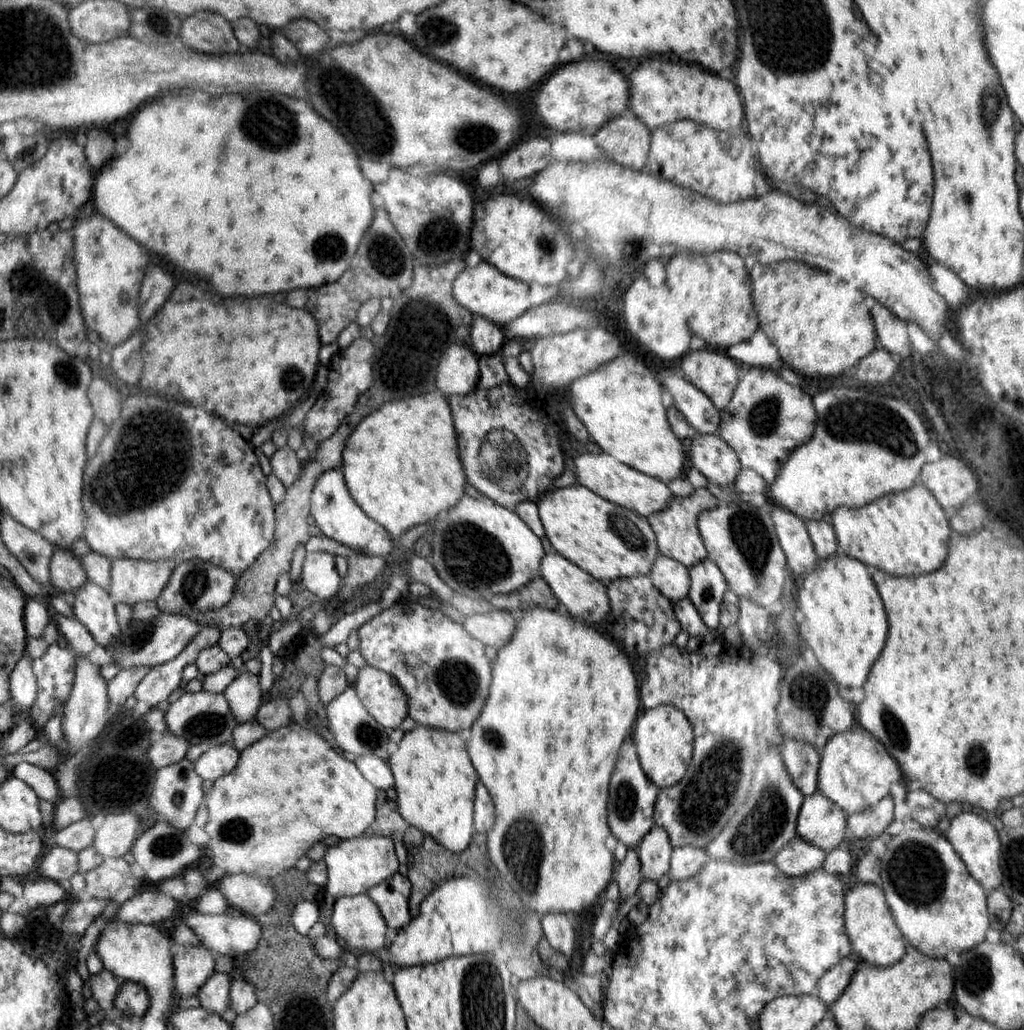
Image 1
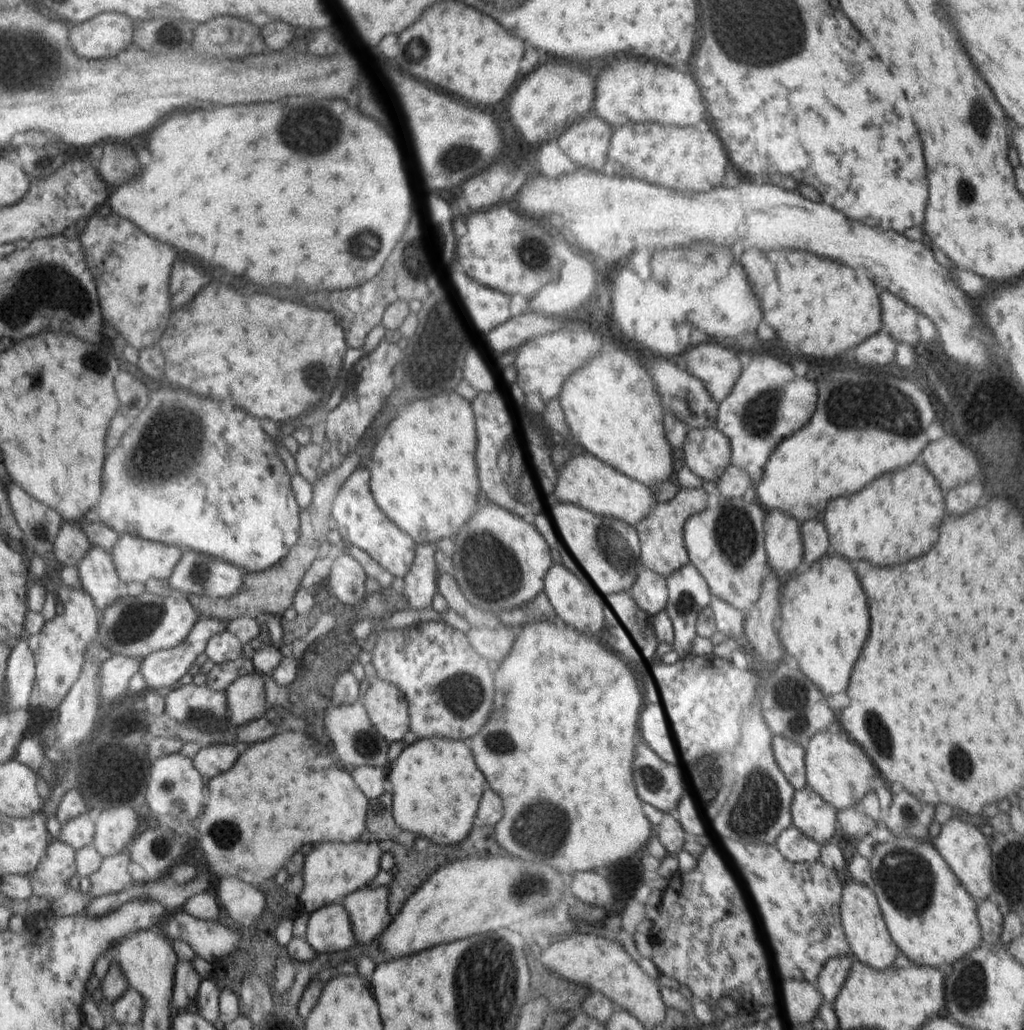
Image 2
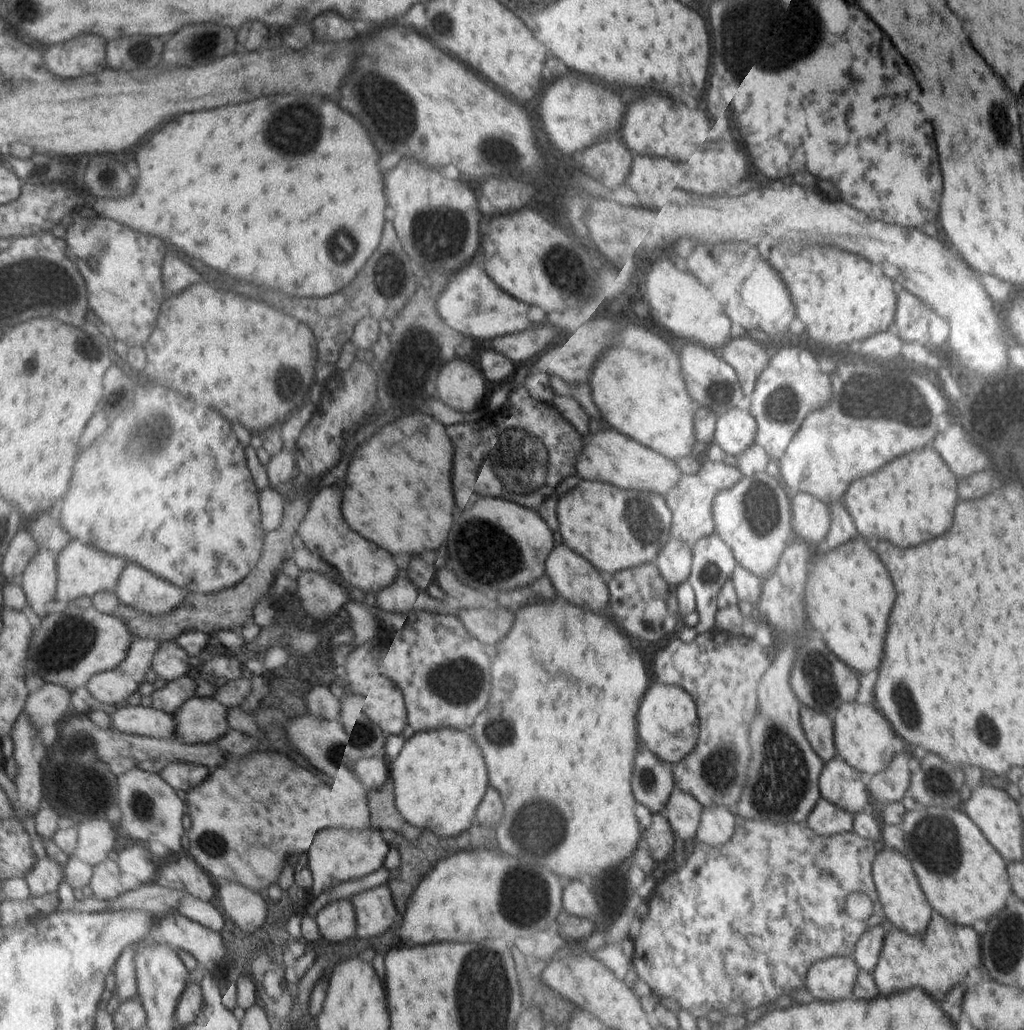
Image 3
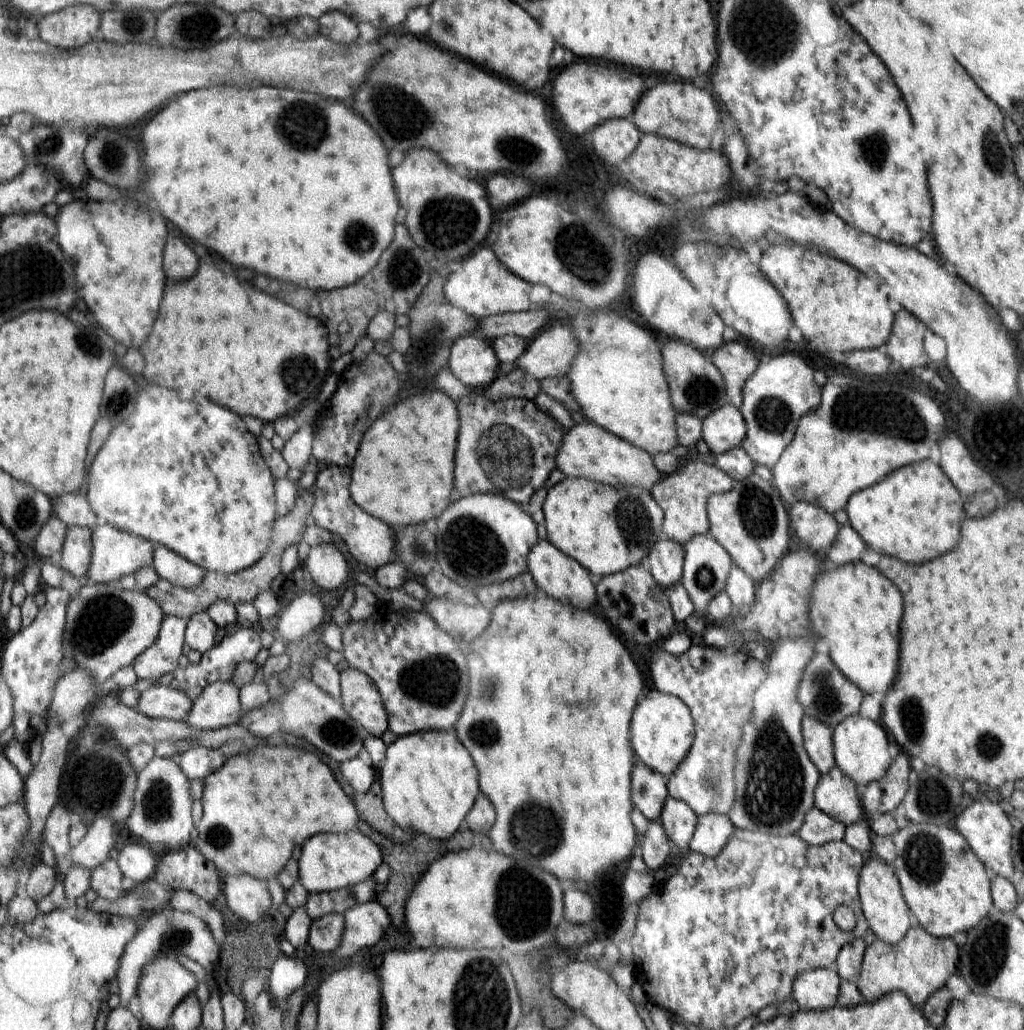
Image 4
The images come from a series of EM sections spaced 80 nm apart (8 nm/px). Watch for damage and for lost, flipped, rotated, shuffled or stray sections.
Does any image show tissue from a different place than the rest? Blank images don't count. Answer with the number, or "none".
none

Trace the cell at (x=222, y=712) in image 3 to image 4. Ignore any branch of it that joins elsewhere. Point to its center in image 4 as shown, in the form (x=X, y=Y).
(x=219, y=707)

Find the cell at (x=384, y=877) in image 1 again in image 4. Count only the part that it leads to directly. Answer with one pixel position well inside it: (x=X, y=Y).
(x=329, y=863)

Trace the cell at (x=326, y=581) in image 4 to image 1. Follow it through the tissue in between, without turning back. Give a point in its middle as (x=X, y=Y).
(x=321, y=575)

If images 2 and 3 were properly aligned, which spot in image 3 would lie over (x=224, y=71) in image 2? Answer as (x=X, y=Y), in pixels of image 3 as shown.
(x=201, y=79)

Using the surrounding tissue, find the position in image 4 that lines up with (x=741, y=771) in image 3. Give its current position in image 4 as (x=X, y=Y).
(x=736, y=784)

